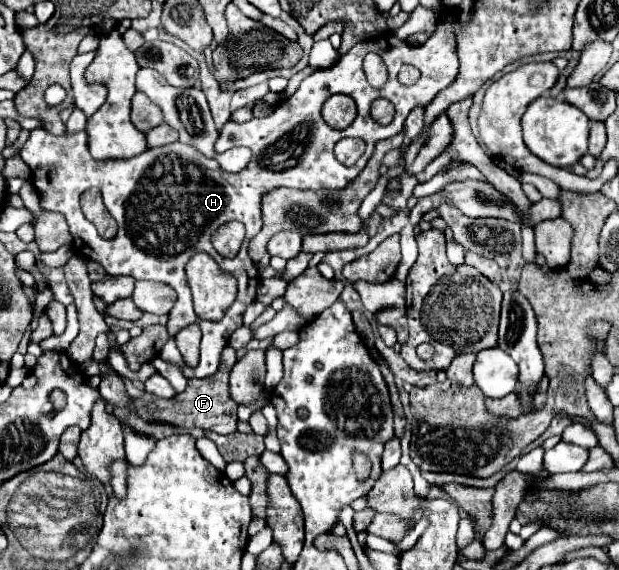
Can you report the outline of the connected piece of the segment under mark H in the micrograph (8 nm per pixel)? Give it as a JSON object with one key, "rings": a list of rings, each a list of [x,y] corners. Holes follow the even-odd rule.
{"rings":[[[446,16],[444,20],[440,20],[436,32],[422,46],[410,46],[408,42],[398,40],[388,32],[378,36],[376,40],[358,42],[338,60],[338,64],[316,70],[314,74],[304,78],[300,88],[290,98],[276,104],[272,114],[252,118],[246,124],[228,122],[220,130],[216,152],[224,152],[234,146],[248,146],[252,150],[252,160],[238,174],[224,172],[214,158],[208,160],[196,148],[182,142],[148,148],[140,156],[128,160],[98,162],[88,152],[86,132],[76,132],[72,136],[52,136],[42,128],[30,132],[20,156],[32,168],[34,186],[40,192],[40,206],[44,210],[64,214],[74,242],[82,242],[92,250],[80,254],[100,262],[112,276],[134,276],[136,280],[166,282],[176,290],[177,300],[168,314],[168,332],[170,336],[174,336],[188,324],[198,324],[202,330],[200,364],[196,368],[188,368],[172,338],[164,344],[160,358],[168,364],[178,366],[186,378],[206,378],[218,370],[220,354],[226,348],[230,334],[242,326],[244,310],[256,300],[260,276],[258,268],[248,256],[248,240],[262,228],[260,198],[276,186],[300,190],[344,188],[358,176],[368,160],[358,160],[358,164],[348,168],[336,160],[334,144],[344,136],[362,138],[370,146],[372,156],[374,144],[378,140],[402,132],[408,112],[416,106],[426,106],[442,88],[446,88],[456,78],[456,74],[458,56],[454,18]],[[368,52],[378,52],[390,74],[388,84],[380,90],[368,84],[362,70],[362,60]],[[402,64],[416,64],[416,68],[422,72],[420,80],[414,86],[400,84],[398,72]],[[332,94],[352,94],[356,100],[358,116],[346,130],[334,130],[322,120],[322,106]],[[378,98],[386,98],[396,106],[396,118],[388,126],[374,122],[374,118],[370,116],[370,106]],[[92,186],[98,186],[102,194],[107,191],[106,208],[113,212],[113,218],[118,222],[118,236],[112,240],[104,240],[96,232],[94,224],[88,222],[80,210],[80,194]],[[230,220],[240,220],[246,226],[246,240],[240,252],[228,260],[214,250],[214,246],[210,244],[210,236],[218,226]],[[196,252],[210,254],[224,272],[234,274],[234,278],[238,280],[238,298],[228,314],[222,318],[222,324],[200,320],[192,310],[192,296],[184,266]]]}

